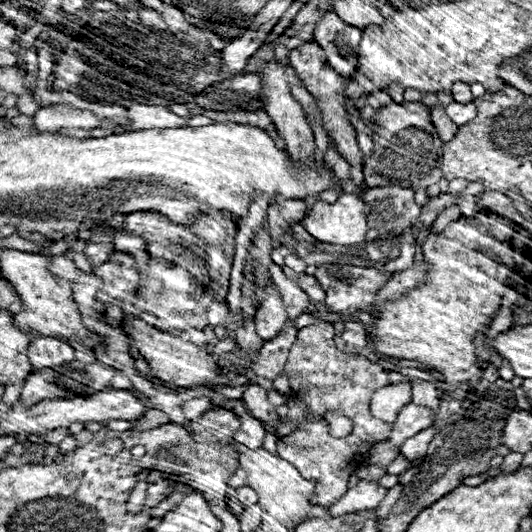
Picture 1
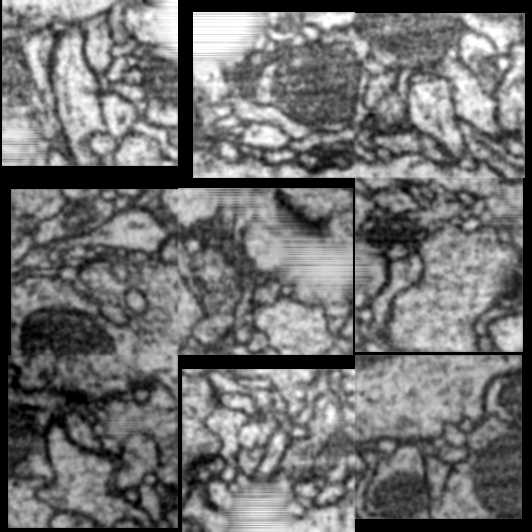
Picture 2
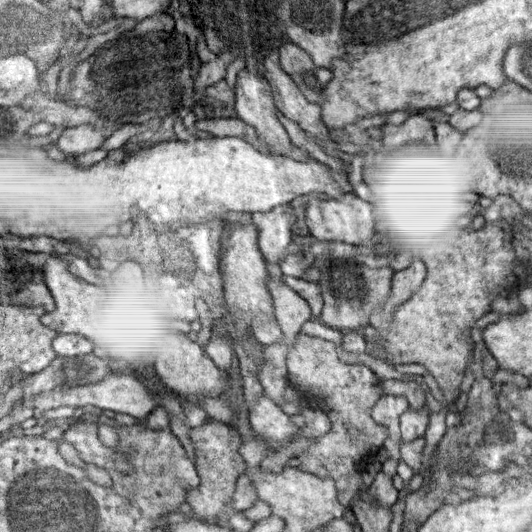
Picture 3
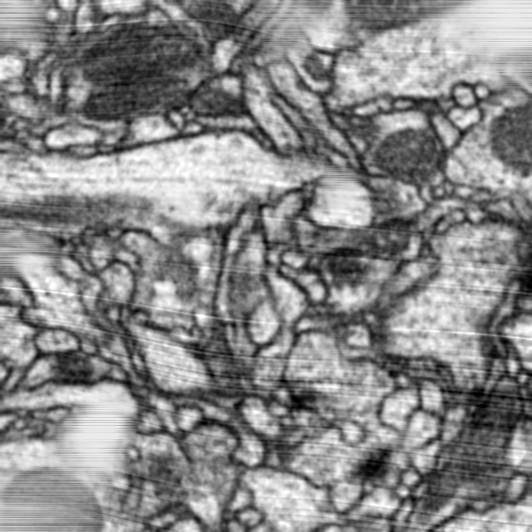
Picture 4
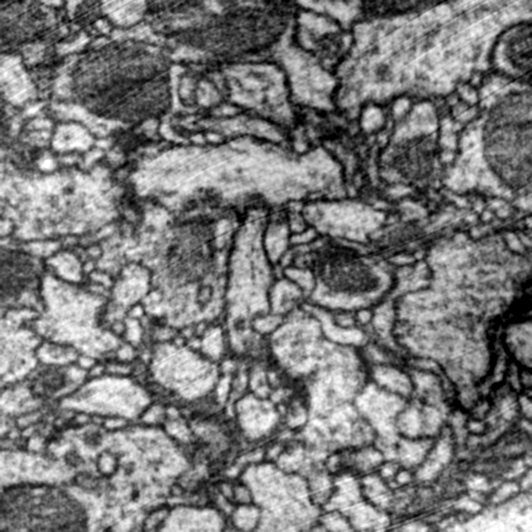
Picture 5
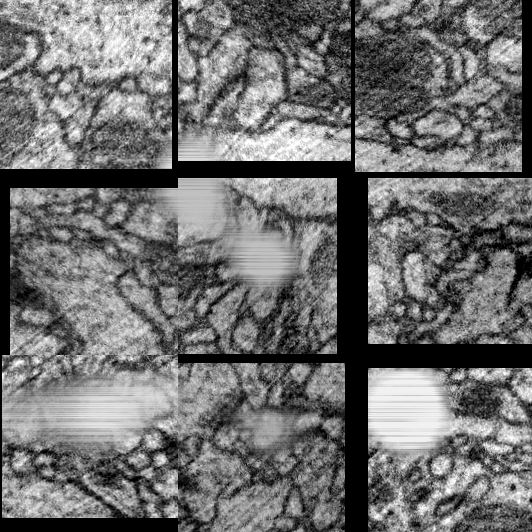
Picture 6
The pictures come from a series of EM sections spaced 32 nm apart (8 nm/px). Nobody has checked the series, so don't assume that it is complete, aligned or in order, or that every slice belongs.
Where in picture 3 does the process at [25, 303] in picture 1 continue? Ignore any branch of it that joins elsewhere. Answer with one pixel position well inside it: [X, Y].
[80, 309]

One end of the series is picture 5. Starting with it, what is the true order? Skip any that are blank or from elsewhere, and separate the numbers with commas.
5, 2, 3, 6, 4, 1

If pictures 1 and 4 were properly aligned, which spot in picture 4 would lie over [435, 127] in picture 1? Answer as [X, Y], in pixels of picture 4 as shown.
[435, 132]

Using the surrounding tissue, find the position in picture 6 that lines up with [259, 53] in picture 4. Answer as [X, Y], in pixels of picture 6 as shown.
[260, 35]

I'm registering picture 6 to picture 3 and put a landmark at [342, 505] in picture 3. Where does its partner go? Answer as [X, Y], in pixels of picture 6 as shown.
[209, 523]

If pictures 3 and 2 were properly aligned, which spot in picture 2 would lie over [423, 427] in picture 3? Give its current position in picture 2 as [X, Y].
[264, 438]

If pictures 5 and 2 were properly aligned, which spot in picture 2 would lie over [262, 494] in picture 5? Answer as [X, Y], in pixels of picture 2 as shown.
[280, 333]

